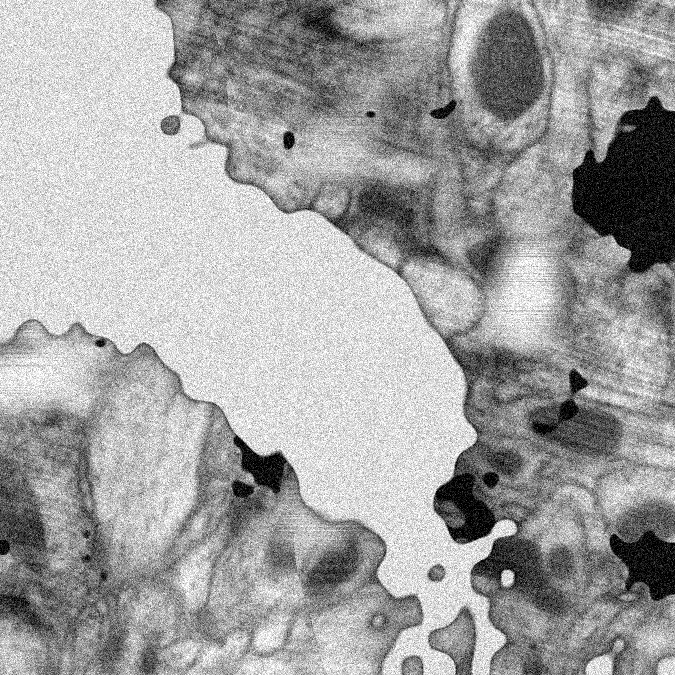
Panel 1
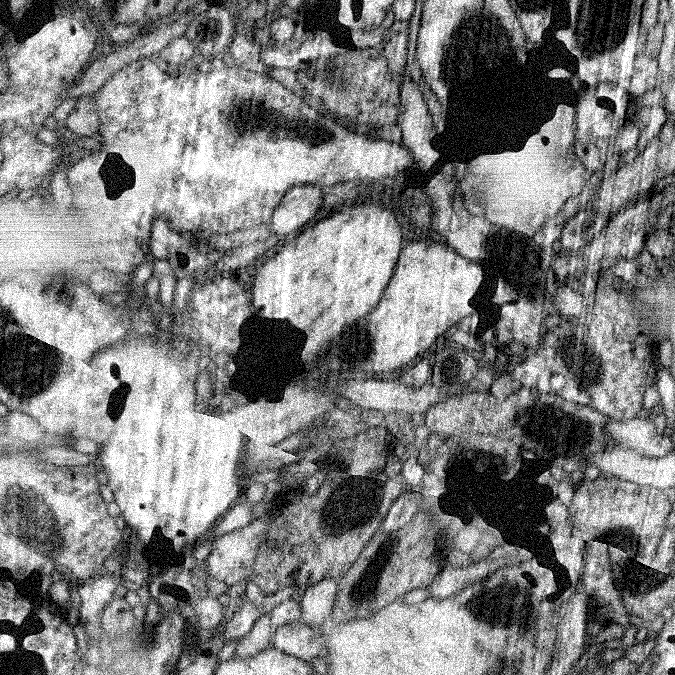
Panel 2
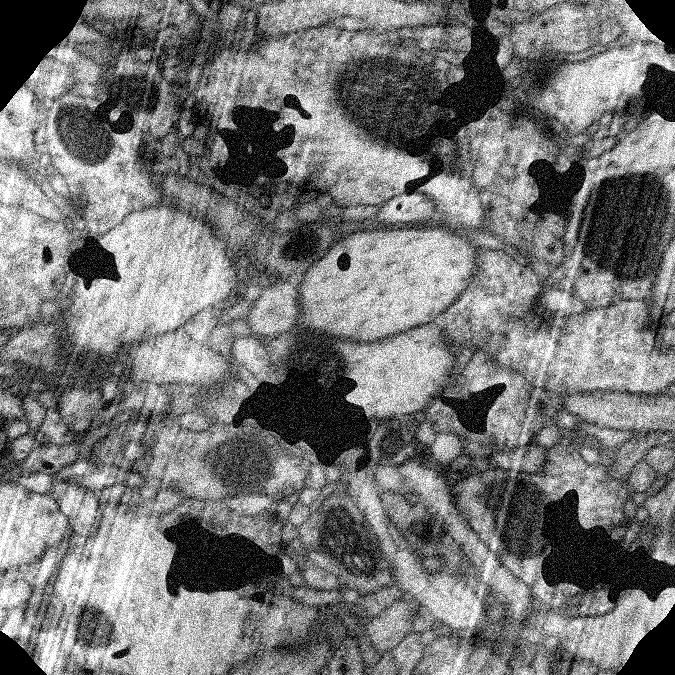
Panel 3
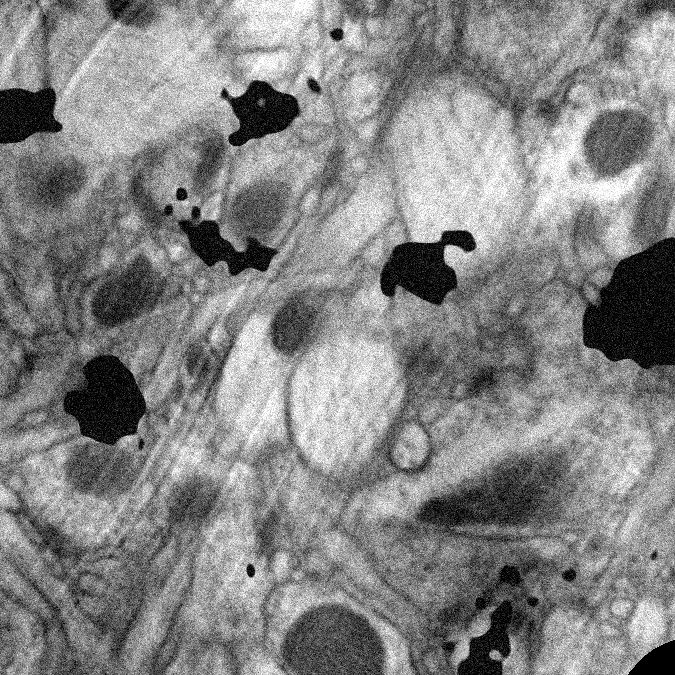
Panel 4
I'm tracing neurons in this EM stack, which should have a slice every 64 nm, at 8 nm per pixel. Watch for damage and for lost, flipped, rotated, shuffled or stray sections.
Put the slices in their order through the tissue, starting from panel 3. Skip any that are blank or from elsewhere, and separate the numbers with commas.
3, 4, 2, 1

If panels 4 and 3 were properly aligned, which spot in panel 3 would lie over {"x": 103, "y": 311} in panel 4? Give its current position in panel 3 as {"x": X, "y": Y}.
{"x": 372, "y": 569}

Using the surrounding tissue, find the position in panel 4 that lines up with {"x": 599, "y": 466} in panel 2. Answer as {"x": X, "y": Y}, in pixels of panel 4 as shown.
{"x": 24, "y": 395}

